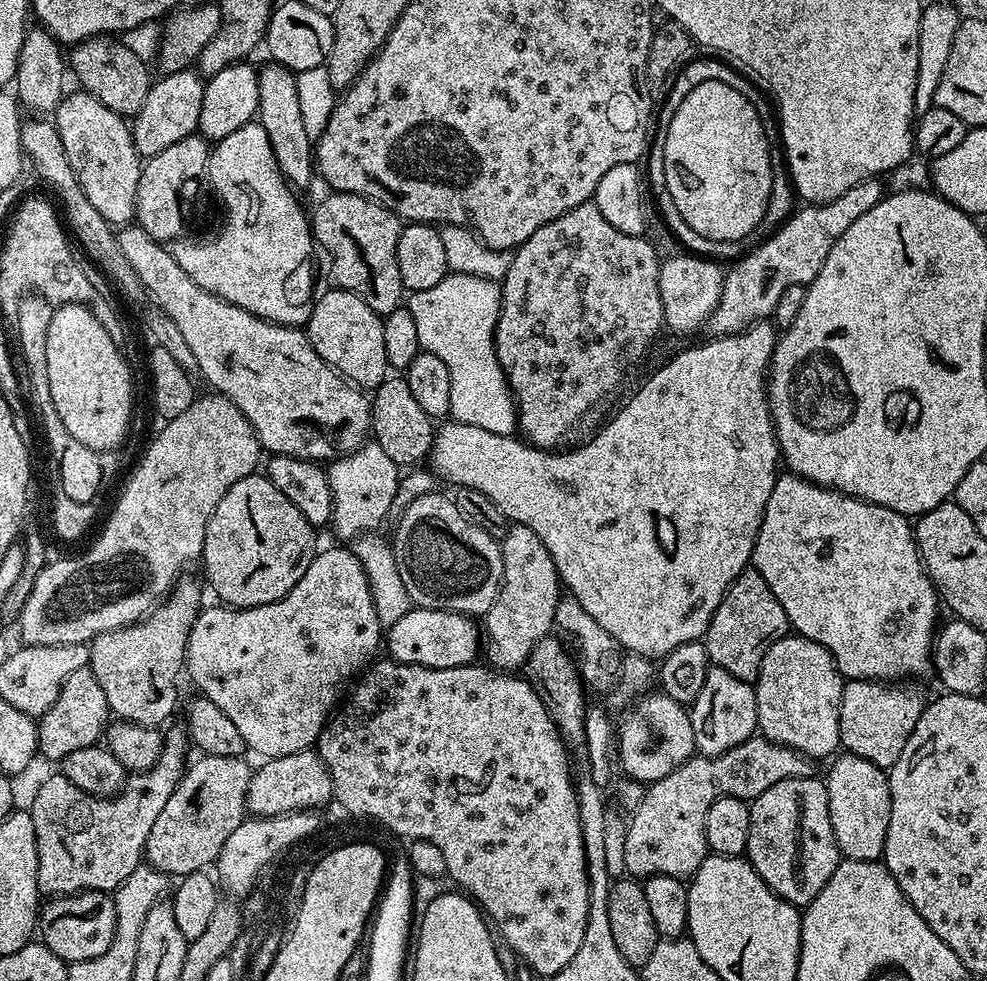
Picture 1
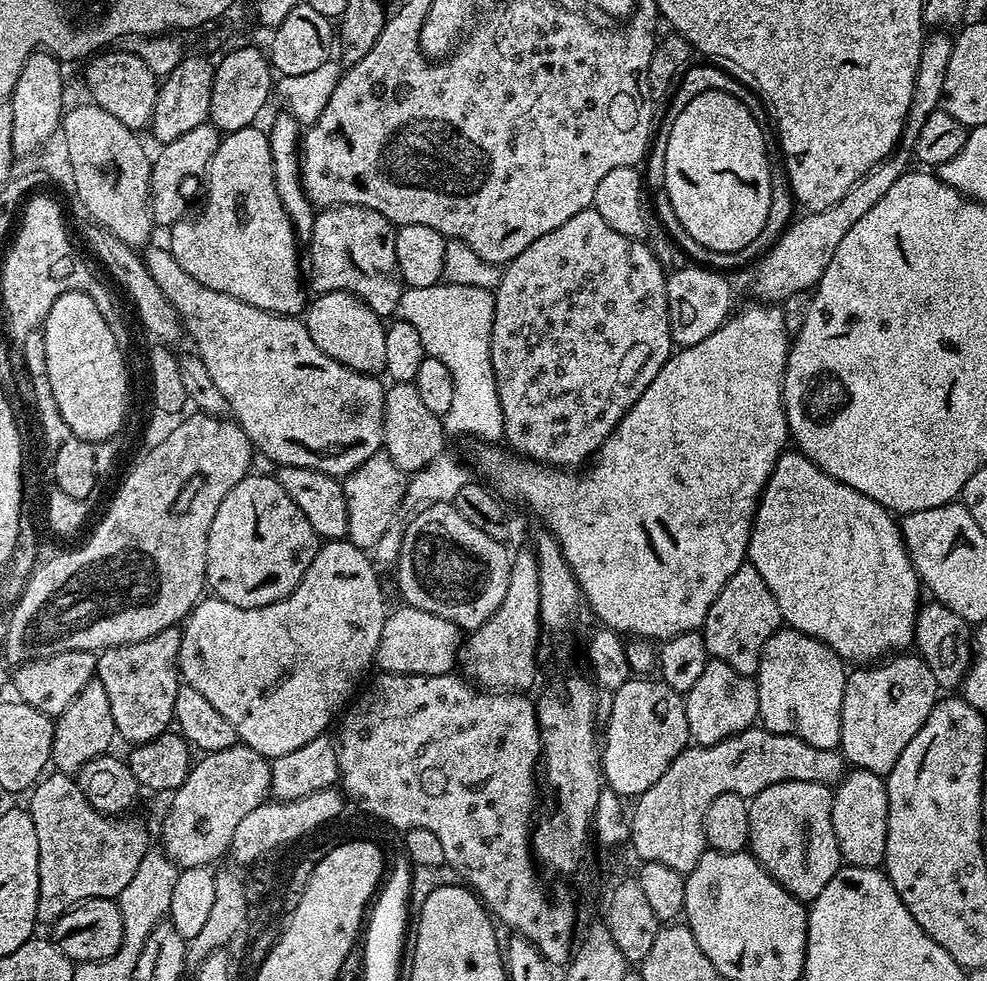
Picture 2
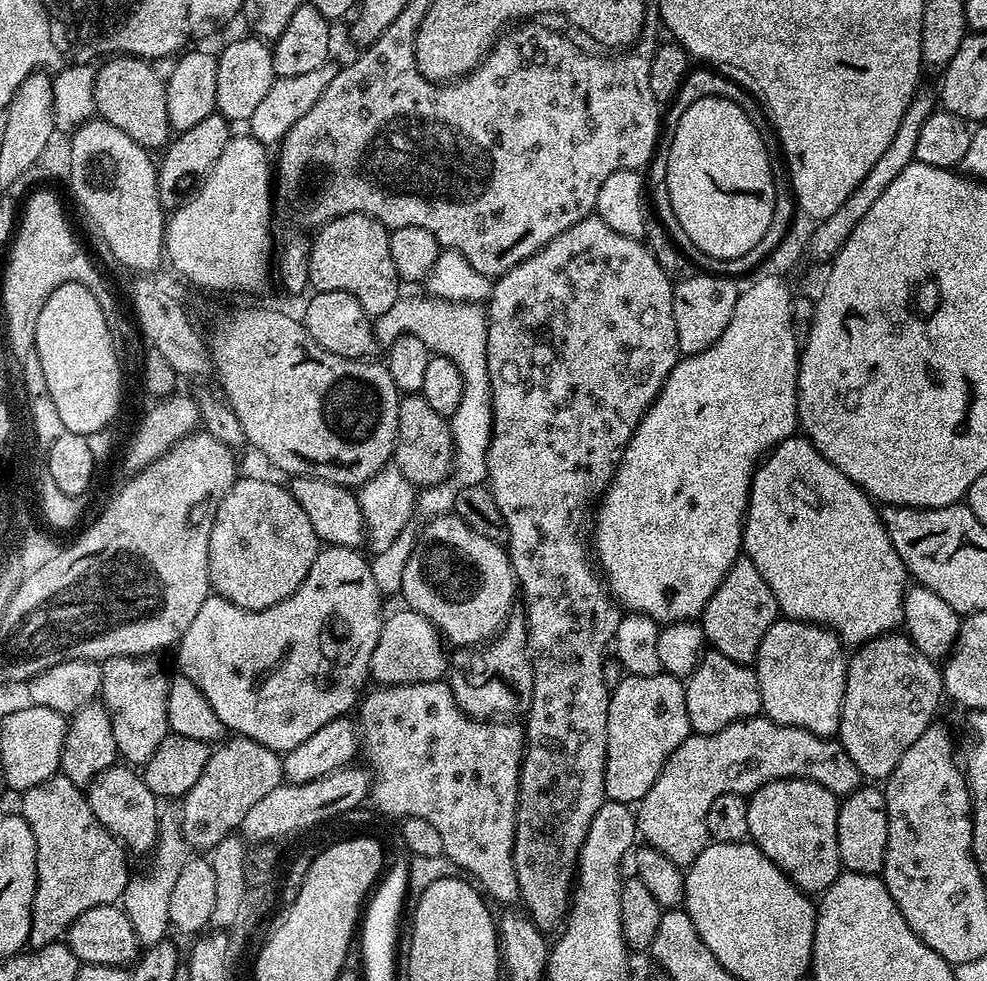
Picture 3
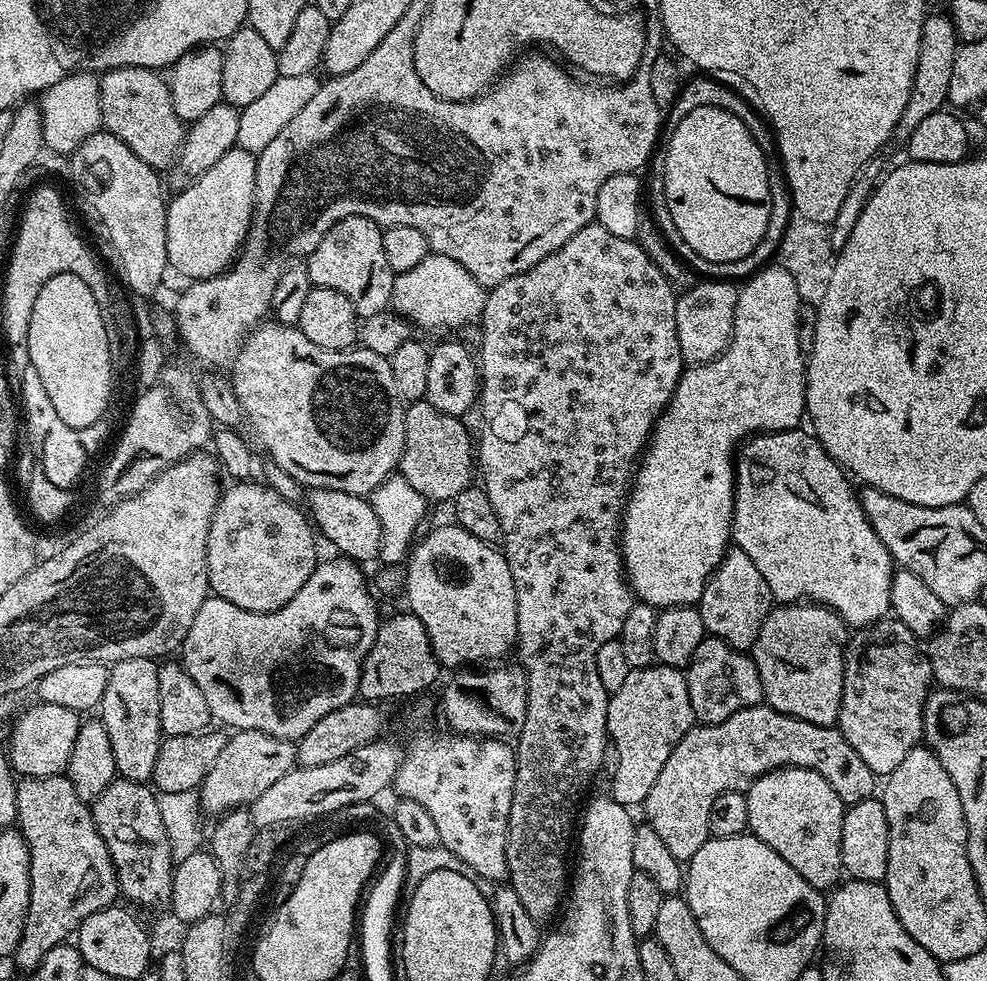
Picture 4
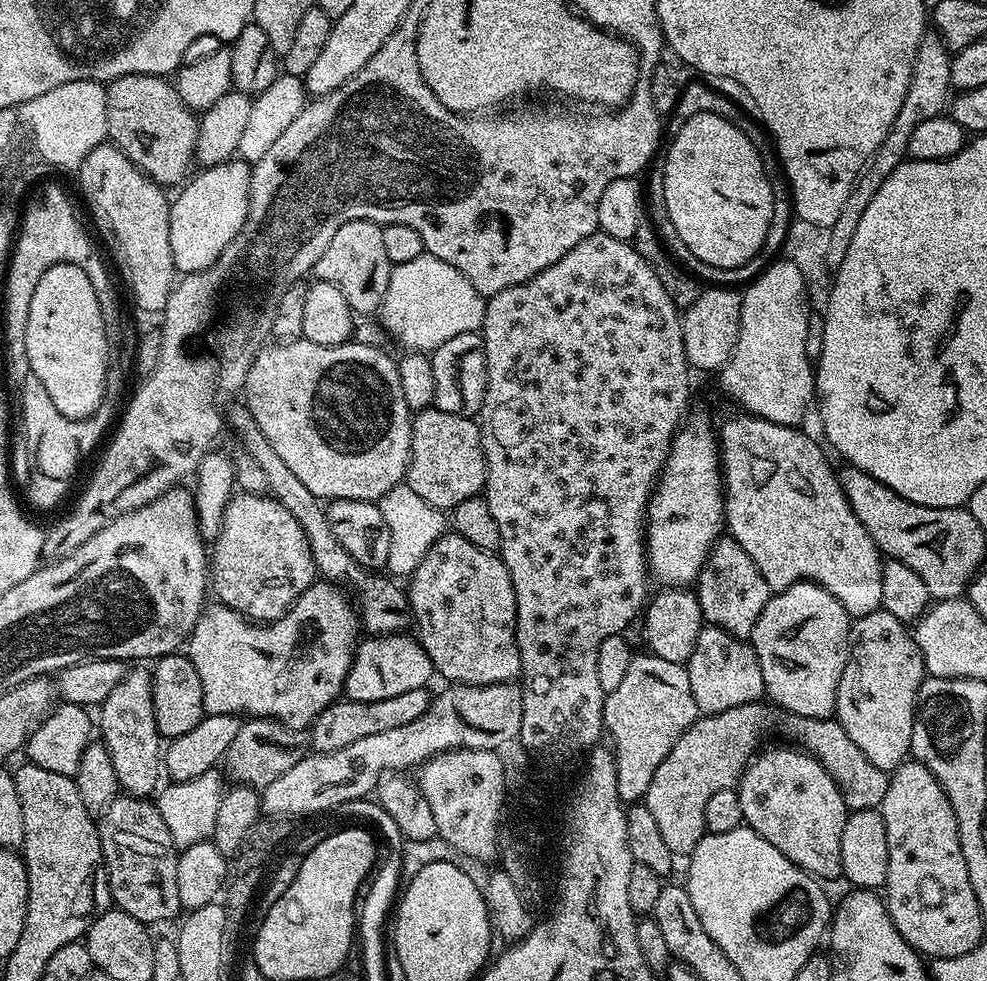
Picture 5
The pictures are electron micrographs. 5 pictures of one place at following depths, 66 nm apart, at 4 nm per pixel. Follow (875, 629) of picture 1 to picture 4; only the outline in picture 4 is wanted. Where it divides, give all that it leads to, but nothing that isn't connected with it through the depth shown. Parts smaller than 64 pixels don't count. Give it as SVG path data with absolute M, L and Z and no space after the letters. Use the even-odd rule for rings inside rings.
M803 427L791 428L785 432L766 432L757 434L744 441L738 449L736 458L736 493L734 494L734 518L732 519L732 540L735 547L750 554L750 562L766 578L766 586L770 586L770 594L777 605L795 604L797 602L811 602L822 604L831 608L844 619L845 624L852 630L863 630L869 624L877 624L889 615L892 603L890 602L890 586L892 585L892 573L894 561L892 556L882 546L882 538L874 534L874 526L866 518L866 514L860 505L860 497L857 489L852 489L853 481L849 479L843 468L826 454L826 450L820 444L820 439L812 435L811 431Z

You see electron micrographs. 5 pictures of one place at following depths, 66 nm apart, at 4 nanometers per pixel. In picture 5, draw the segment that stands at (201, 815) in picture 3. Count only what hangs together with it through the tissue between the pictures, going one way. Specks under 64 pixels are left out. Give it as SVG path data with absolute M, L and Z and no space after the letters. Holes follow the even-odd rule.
M265 716L248 718L241 723L234 742L230 742L226 765L236 784L263 786L282 778L290 766L294 766L306 754L306 736L303 731L287 728L277 720L267 720Z

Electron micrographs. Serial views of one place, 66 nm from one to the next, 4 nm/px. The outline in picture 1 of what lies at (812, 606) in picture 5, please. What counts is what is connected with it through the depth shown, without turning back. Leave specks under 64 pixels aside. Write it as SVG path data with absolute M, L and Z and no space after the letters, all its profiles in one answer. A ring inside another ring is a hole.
M799 634L782 637L766 650L766 658L762 658L760 673L754 682L759 735L774 744L798 750L809 758L831 757L840 748L840 707L845 683L845 677L836 669L834 658L821 644Z

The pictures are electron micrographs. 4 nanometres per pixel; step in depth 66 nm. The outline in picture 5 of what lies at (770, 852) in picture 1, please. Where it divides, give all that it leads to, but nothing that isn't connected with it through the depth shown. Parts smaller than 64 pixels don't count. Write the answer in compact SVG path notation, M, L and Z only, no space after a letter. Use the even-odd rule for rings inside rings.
M796 746L784 747L788 748L765 747L745 766L738 781L744 824L782 850L794 866L829 882L842 873L842 826L849 810L834 778L815 756Z

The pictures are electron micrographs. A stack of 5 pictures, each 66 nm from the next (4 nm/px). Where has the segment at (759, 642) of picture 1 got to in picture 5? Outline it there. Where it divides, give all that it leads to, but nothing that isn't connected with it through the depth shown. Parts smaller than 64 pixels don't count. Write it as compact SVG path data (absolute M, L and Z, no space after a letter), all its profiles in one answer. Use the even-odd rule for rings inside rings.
M731 538L716 541L702 566L700 577L696 579L694 591L705 621L711 627L721 628L731 636L741 638L751 637L758 614L766 610L766 602L774 594L766 578L762 578L758 566L754 566L750 554L746 554L746 550L742 550L742 546Z

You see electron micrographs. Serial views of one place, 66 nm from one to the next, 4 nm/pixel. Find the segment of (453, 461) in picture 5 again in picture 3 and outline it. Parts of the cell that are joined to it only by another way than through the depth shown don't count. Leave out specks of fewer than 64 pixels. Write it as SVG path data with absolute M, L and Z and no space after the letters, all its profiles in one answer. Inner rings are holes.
M404 394L398 406L398 434L392 451L394 466L417 489L429 488L448 478L452 471L452 425L419 394Z

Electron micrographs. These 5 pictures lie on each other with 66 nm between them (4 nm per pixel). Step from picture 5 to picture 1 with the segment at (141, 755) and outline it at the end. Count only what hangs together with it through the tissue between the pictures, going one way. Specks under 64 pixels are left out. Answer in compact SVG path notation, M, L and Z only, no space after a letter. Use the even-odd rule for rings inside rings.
M184 578L144 619L125 628L98 634L90 641L88 662L94 678L102 682L108 710L113 717L128 720L132 724L141 724L147 728L163 725L163 720L171 718L172 711L176 708L176 679L185 671L184 655L190 638L190 630L201 611L199 582Z

